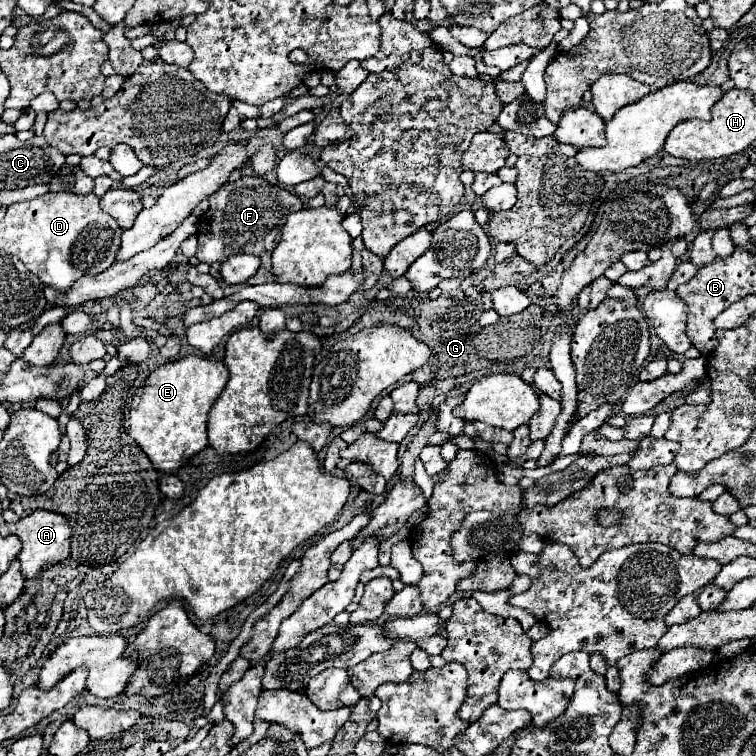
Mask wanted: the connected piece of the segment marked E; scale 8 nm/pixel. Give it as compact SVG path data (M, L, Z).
M182 356L180 360L166 362L158 366L144 382L144 386L136 392L134 404L130 410L130 436L140 444L140 448L146 452L146 456L152 460L154 468L166 474L176 472L180 466L186 464L186 460L194 454L198 454L202 448L208 446L206 436L206 420L208 410L212 408L214 400L220 396L222 388L228 382L228 368L222 360L216 358L202 358L202 356Z

